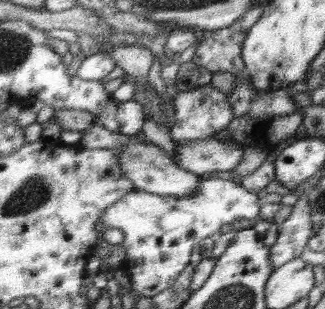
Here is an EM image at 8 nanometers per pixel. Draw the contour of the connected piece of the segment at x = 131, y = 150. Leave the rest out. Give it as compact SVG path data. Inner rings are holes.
M131 136L126 148L122 150L114 149L119 155L125 174L136 183L140 190L157 193L158 195L173 195L182 199L191 193L195 193L201 185L201 178L198 174L182 168L176 161L172 160L172 157L168 157L168 153L162 147L152 142L142 142L135 136Z

